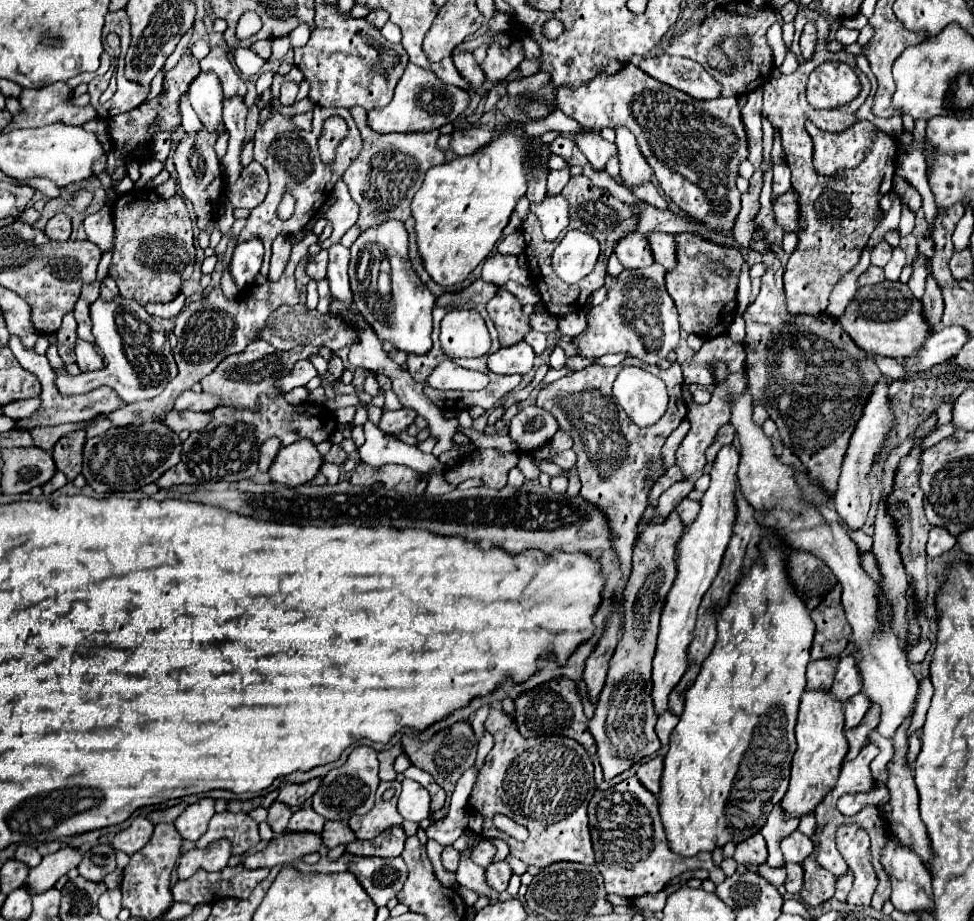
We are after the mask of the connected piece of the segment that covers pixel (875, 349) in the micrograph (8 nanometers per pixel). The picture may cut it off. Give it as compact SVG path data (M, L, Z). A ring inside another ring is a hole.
M892 281L860 287L838 321L860 349L880 357L904 359L922 347L930 335L930 327L922 323L922 303L912 295L908 285Z

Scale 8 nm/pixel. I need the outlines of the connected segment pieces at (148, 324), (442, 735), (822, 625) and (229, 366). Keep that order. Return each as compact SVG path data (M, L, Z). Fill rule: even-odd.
M114 299L114 301L102 301L90 305L90 317L92 317L92 333L96 337L98 349L104 355L106 367L92 373L80 373L80 377L68 375L64 369L54 369L56 373L56 389L60 395L80 395L88 393L100 385L108 385L114 389L126 403L134 401L146 401L158 397L168 381L172 381L177 375L177 365L172 357L172 349L168 345L168 337L162 331L162 327L150 317L140 303L134 303L132 299Z
M456 723L452 725L450 729L444 729L440 733L436 733L432 737L432 741L428 743L422 743L422 741L416 741L416 737L412 737L410 733L406 733L402 737L402 747L404 747L404 755L410 759L410 763L418 769L424 769L428 771L434 781L446 791L446 803L444 803L444 811L448 809L448 799L456 787L456 781L462 777L462 773L466 769L470 769L476 761L476 749L478 749L478 739L472 731L472 727L468 723Z
M834 587L830 595L822 599L822 603L810 613L816 623L814 643L810 649L812 659L834 659L844 651L844 637L850 639L852 627L844 617L844 609L840 603L840 587Z
M256 339L238 355L230 355L226 361L222 361L210 375L206 375L200 383L206 393L222 395L222 399L234 399L236 409L256 409L258 407L258 395L268 393L270 397L278 397L278 391L274 391L274 379L278 375L286 375L292 371L294 363L300 359L310 359L320 349L316 347L294 347L290 351L276 351L270 347L270 343L264 343L262 339Z

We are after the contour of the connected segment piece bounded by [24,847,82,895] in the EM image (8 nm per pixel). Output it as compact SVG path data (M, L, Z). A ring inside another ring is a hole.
M64 847L56 853L50 853L46 857L42 857L42 863L34 869L30 869L28 877L26 877L26 889L36 895L42 891L48 891L56 885L56 881L66 875L70 869L78 867L80 863L80 855L74 847Z

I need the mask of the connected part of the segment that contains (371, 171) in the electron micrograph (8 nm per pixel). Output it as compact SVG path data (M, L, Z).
M352 107L352 117L360 129L364 145L362 145L360 155L346 169L342 179L348 185L352 199L360 207L356 225L360 233L364 233L370 227L378 227L386 219L402 221L410 235L408 253L412 255L416 253L416 235L414 235L414 219L410 213L410 199L422 187L426 171L446 161L446 153L438 149L436 145L440 131L428 131L428 133L418 133L418 135L378 135L370 131L370 127L366 127L364 107Z

